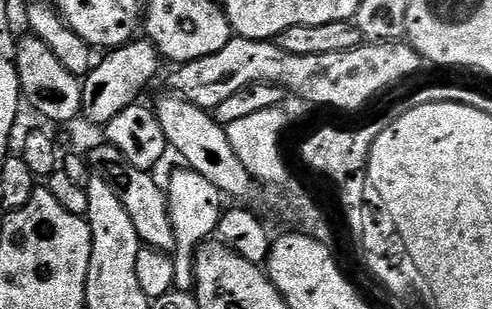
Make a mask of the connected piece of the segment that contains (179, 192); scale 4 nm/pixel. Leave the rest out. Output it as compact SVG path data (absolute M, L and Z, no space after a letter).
M181 167L174 172L167 185L168 214L171 219L172 229L175 235L175 250L173 259L175 285L174 289L180 291L184 285L184 275L188 281L195 280L195 251L201 243L211 238L217 229L218 221L224 212L224 196L202 174L193 168Z

